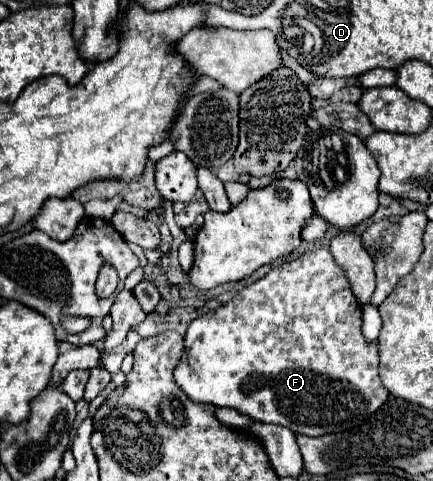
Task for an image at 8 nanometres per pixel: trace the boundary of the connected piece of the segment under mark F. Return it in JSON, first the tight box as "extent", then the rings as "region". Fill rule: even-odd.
{"extent":[174,245,388,437],"region":[[[316,245],[314,249],[302,253],[300,257],[288,259],[282,265],[272,267],[266,277],[262,277],[256,283],[240,289],[234,295],[234,299],[228,301],[226,305],[220,305],[218,309],[196,317],[190,323],[188,333],[184,337],[186,351],[184,351],[184,357],[182,357],[182,361],[178,363],[176,371],[174,371],[174,377],[176,377],[176,383],[180,385],[180,389],[192,401],[208,403],[208,405],[214,405],[214,407],[230,407],[230,409],[236,409],[242,415],[248,415],[254,421],[276,423],[276,425],[288,427],[290,431],[294,431],[298,435],[314,435],[316,437],[316,435],[346,431],[346,429],[352,429],[352,427],[364,423],[388,399],[388,391],[384,389],[384,385],[378,377],[378,345],[368,345],[364,341],[360,325],[362,325],[362,307],[360,307],[360,303],[356,301],[356,297],[352,293],[352,287],[348,283],[348,277],[344,273],[344,269],[334,261],[328,245]]]}

